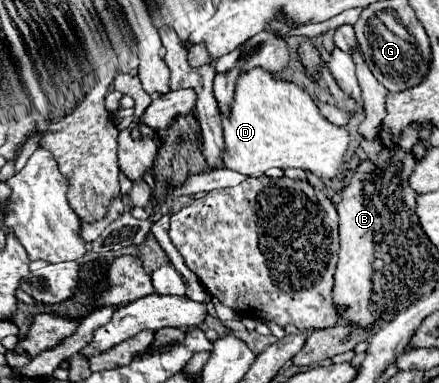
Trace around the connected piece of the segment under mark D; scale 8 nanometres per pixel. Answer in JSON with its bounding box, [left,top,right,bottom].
[223,68,349,180]

